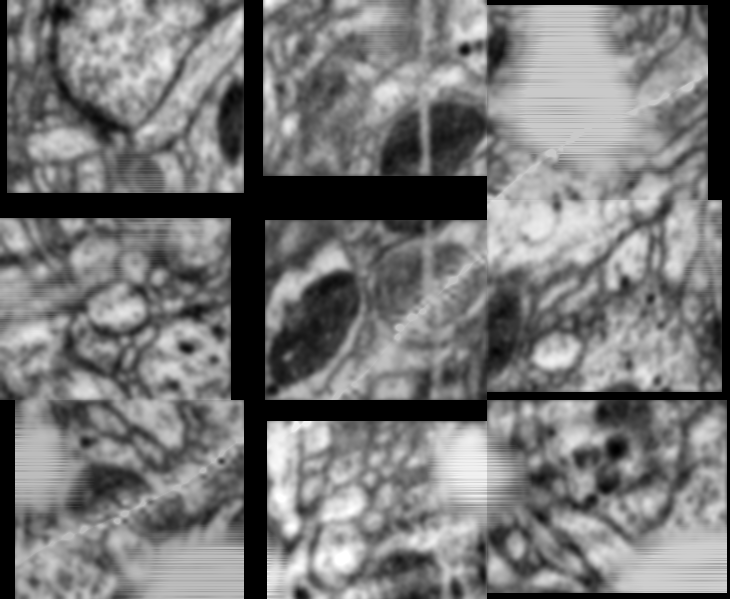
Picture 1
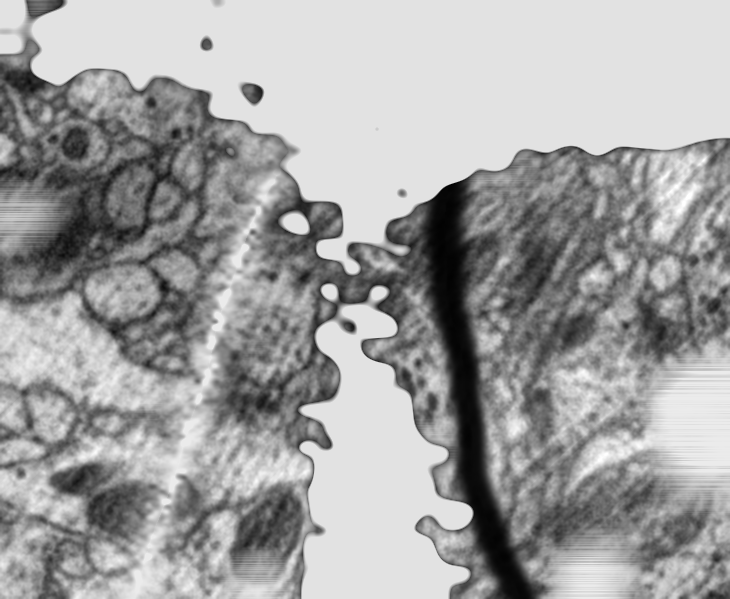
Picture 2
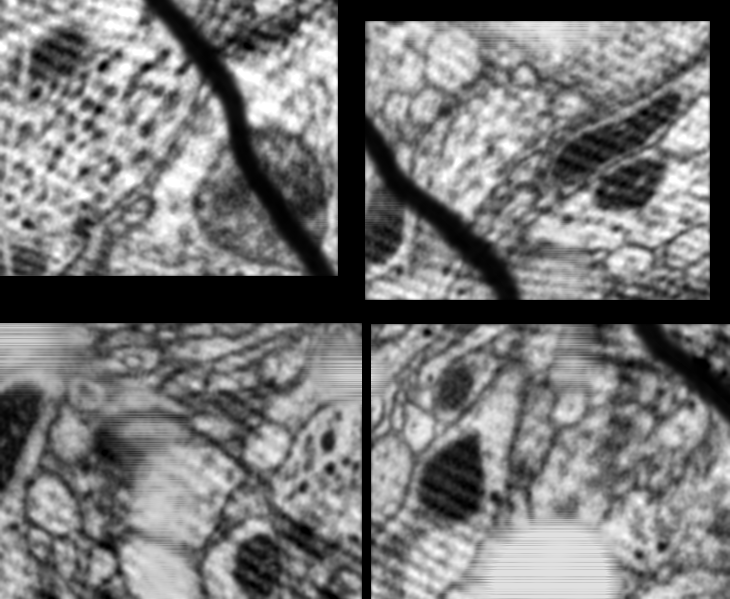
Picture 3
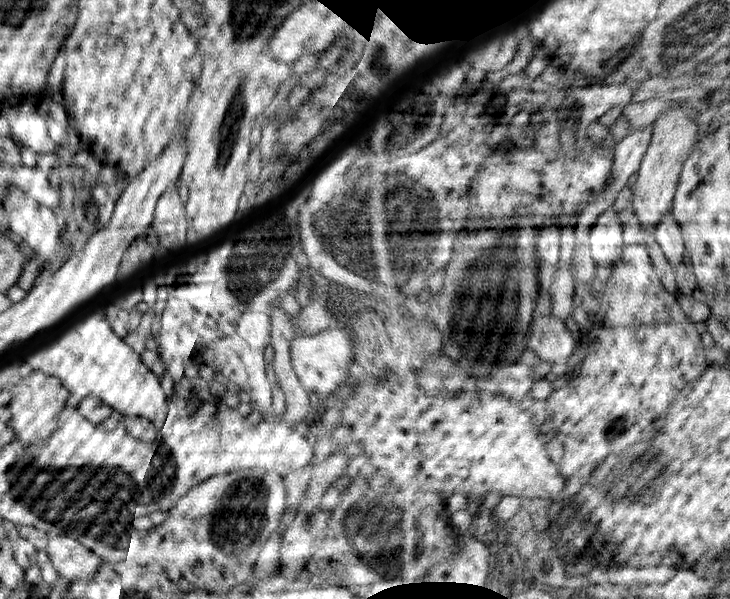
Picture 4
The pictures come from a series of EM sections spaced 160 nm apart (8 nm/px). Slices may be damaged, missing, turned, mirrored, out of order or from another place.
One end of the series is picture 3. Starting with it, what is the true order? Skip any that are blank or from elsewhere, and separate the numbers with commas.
3, 2, 4, 1

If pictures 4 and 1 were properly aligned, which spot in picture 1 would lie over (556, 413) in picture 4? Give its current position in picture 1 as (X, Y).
(554, 423)

